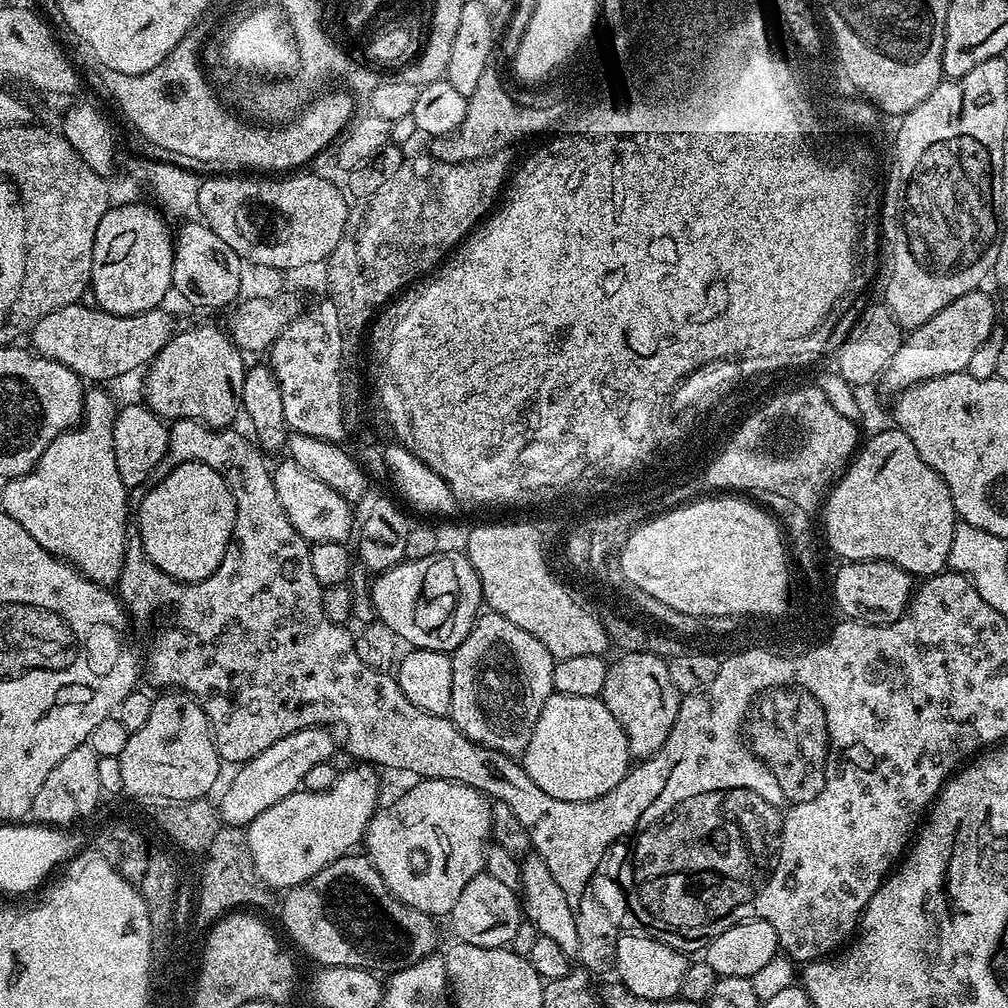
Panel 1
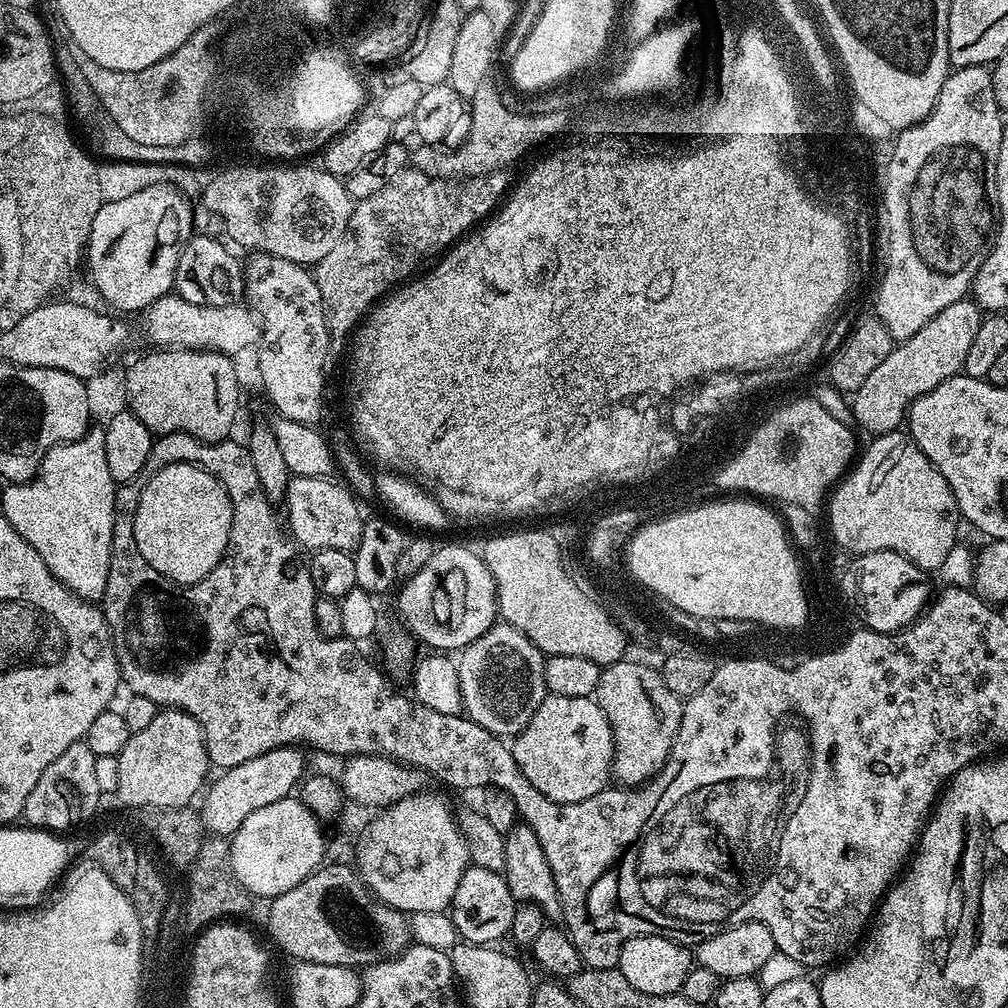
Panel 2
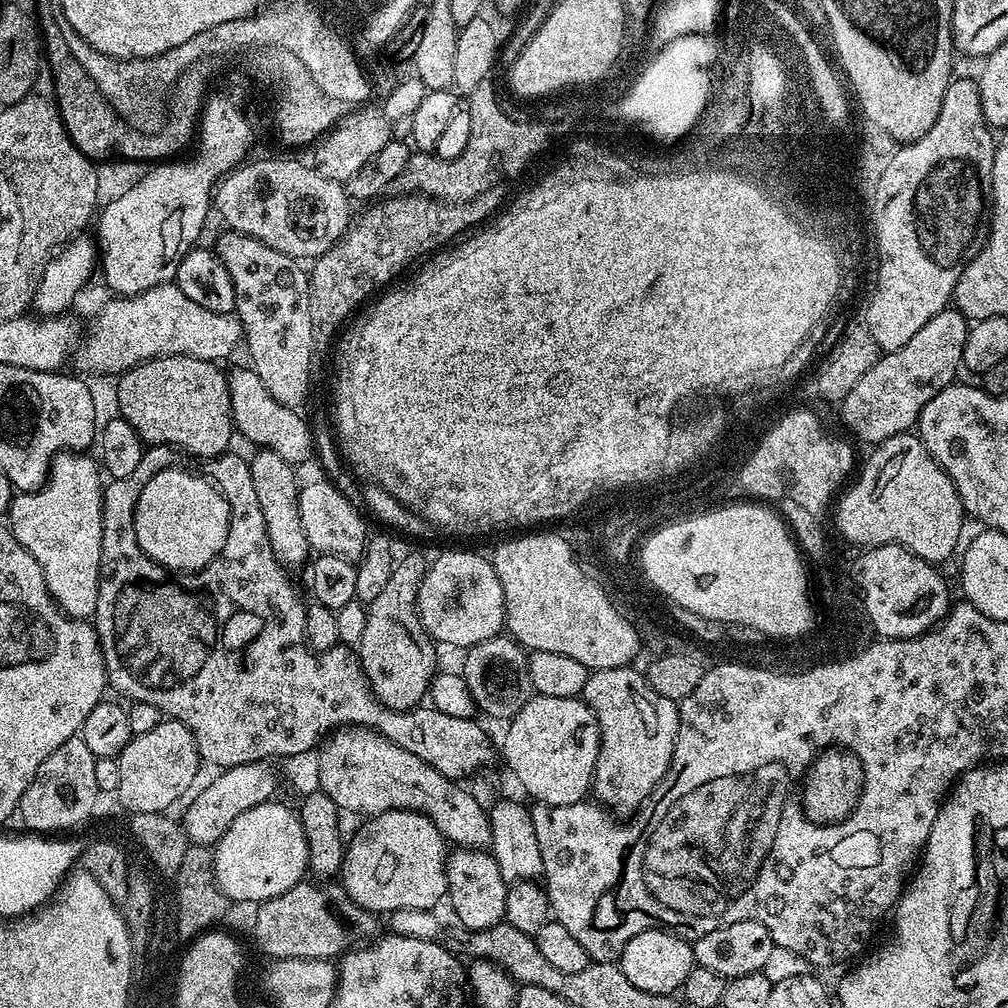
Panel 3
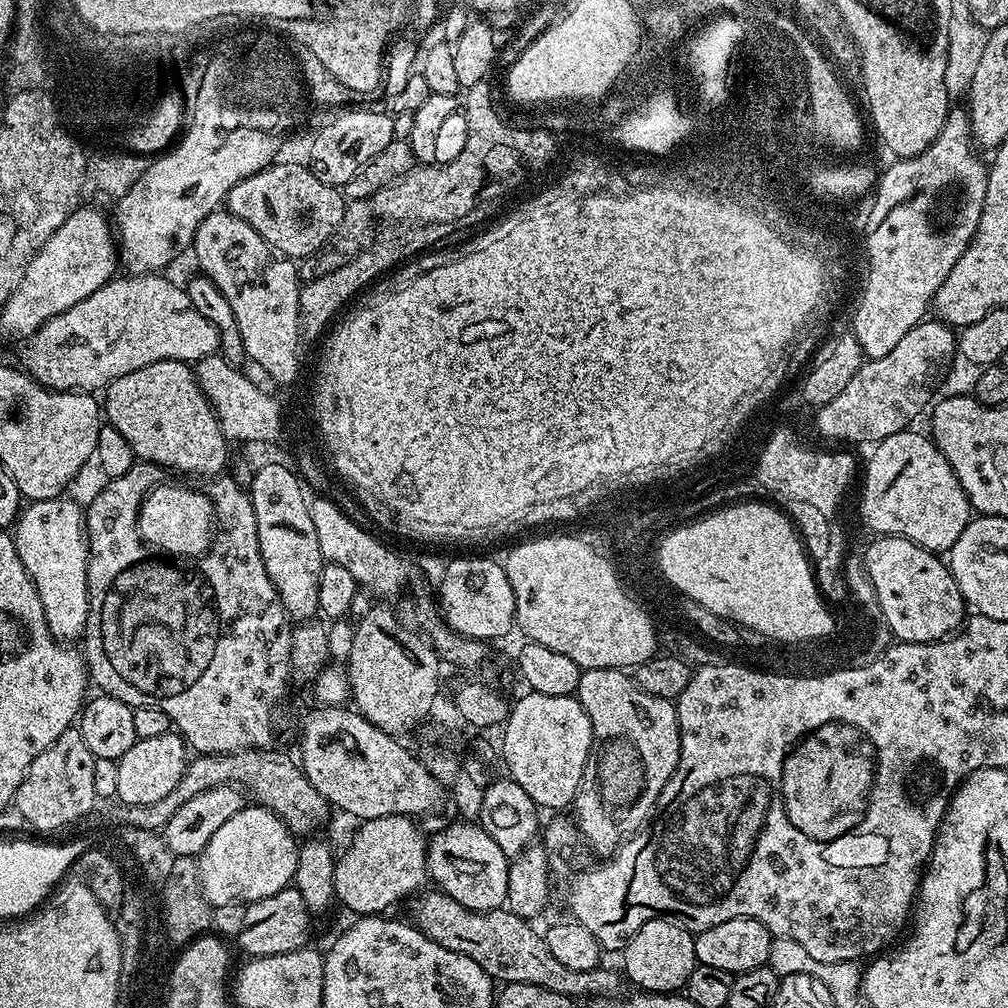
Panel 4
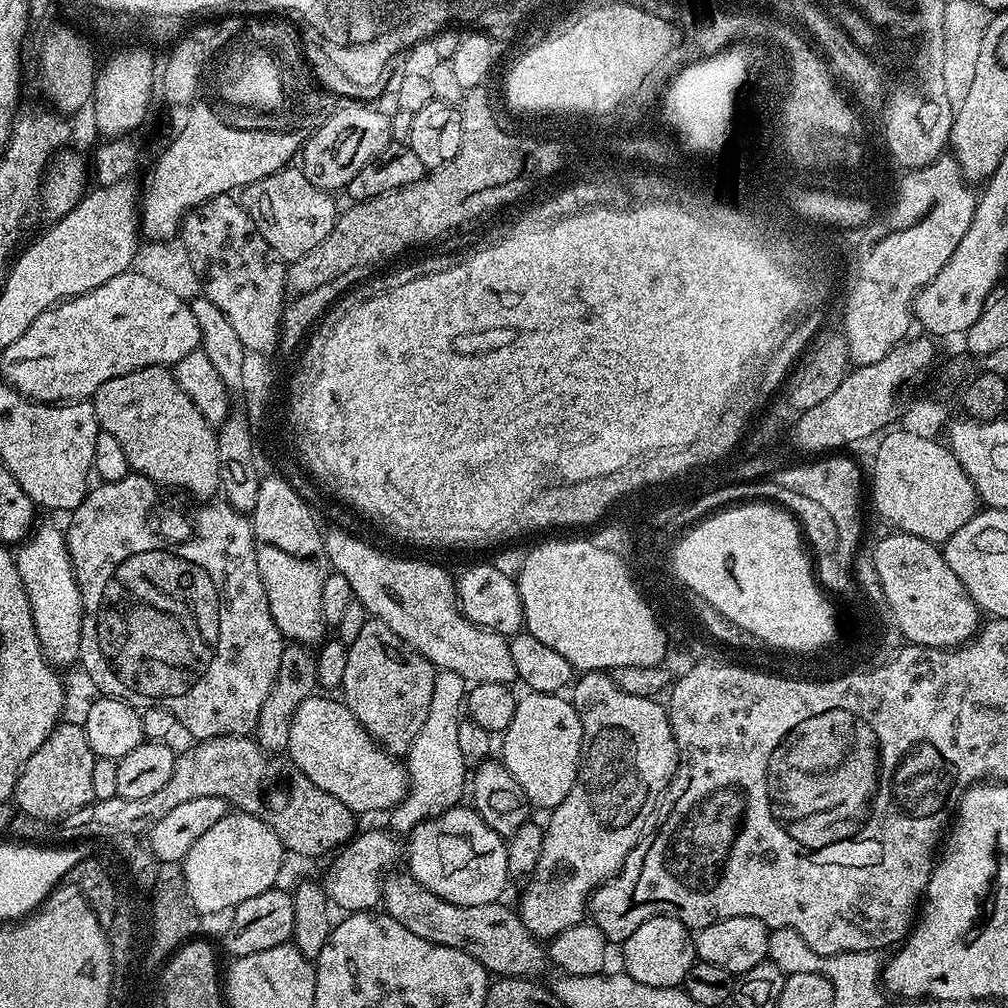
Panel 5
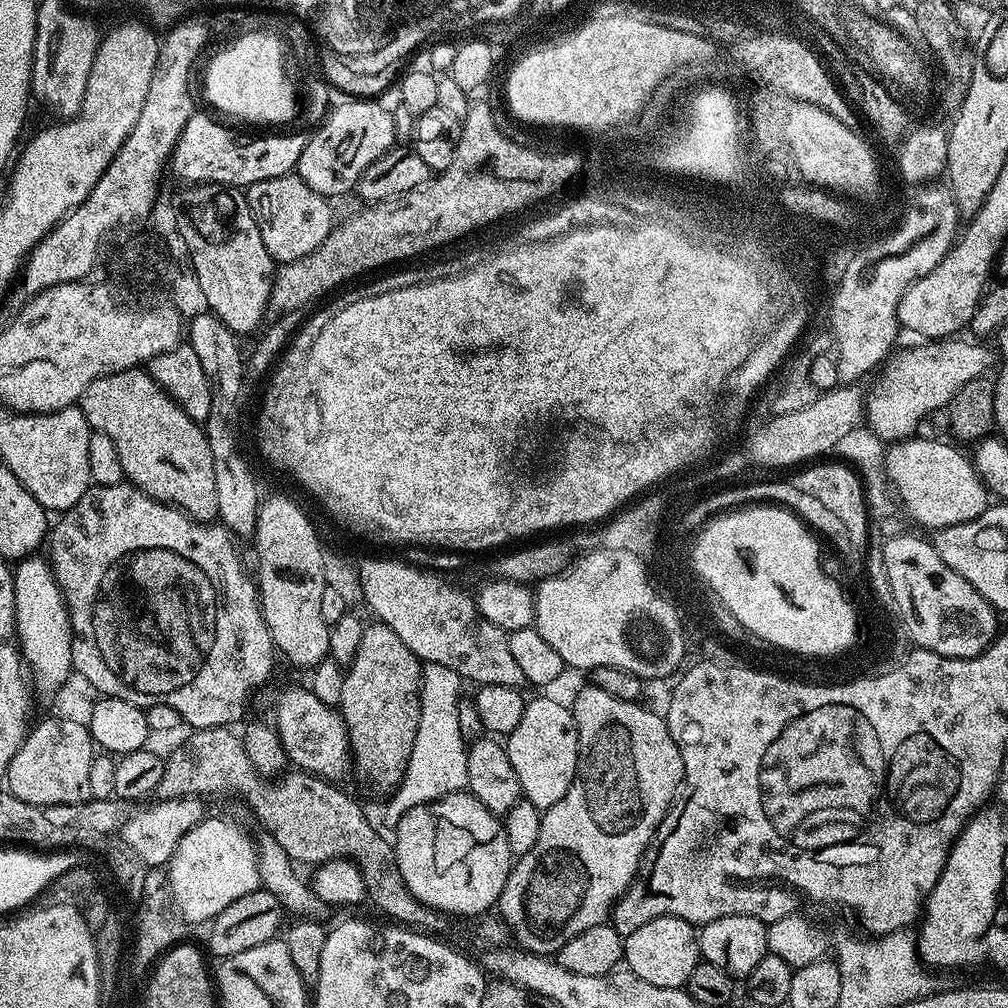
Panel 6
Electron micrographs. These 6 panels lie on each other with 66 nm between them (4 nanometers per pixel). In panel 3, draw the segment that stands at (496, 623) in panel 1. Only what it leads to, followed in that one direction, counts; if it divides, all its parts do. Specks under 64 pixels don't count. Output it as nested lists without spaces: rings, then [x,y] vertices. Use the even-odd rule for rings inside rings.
[[[501,634],[486,642],[467,649],[462,667],[464,681],[468,683],[470,694],[481,713],[507,722],[518,715],[522,706],[532,699],[532,683],[528,669],[528,652],[521,648],[511,636]]]

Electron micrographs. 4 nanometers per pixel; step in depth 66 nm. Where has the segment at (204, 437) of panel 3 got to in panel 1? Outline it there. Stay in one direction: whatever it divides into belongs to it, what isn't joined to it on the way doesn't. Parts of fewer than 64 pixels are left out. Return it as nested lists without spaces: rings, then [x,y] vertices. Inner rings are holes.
[[[200,324],[197,328],[177,331],[165,348],[147,365],[144,377],[143,403],[165,422],[193,420],[208,428],[227,429],[242,412],[242,382],[246,371],[245,353],[233,342],[231,335],[216,324]]]

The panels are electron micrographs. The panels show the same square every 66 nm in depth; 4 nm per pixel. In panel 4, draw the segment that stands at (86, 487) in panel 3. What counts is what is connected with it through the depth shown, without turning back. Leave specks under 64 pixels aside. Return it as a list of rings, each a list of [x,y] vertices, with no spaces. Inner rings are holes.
[[[69,498],[59,500],[34,500],[21,511],[14,525],[14,539],[18,558],[26,566],[26,574],[42,598],[42,610],[46,614],[46,626],[50,634],[61,642],[76,642],[83,637],[88,621],[90,602],[88,601],[88,534],[84,527],[85,509]]]

